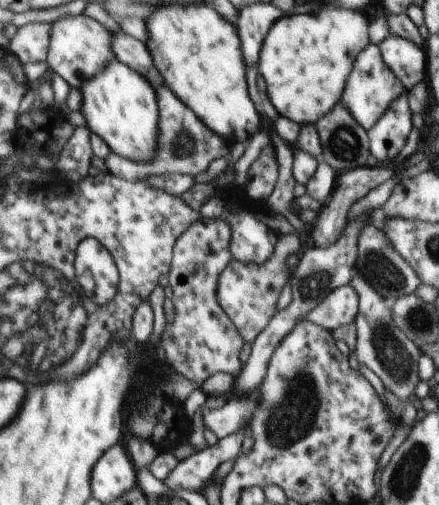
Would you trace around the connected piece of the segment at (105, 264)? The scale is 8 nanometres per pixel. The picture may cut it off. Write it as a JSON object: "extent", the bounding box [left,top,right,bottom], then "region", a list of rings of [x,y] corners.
{"extent":[76,237,120,305],"region":[[[94,237],[85,238],[76,250],[77,292],[99,305],[108,304],[117,294],[120,273],[109,250]]]}

